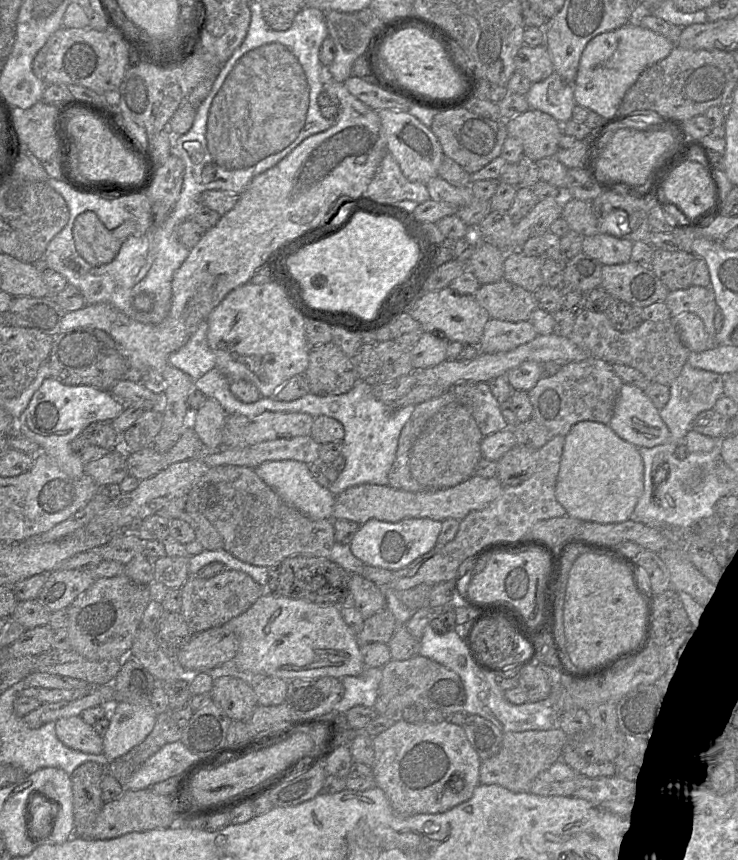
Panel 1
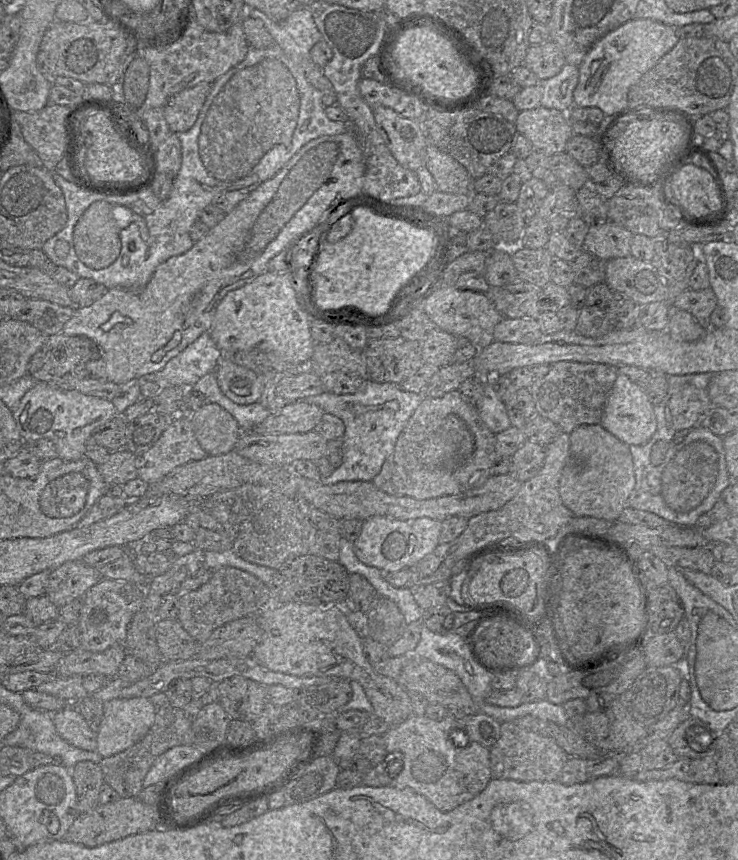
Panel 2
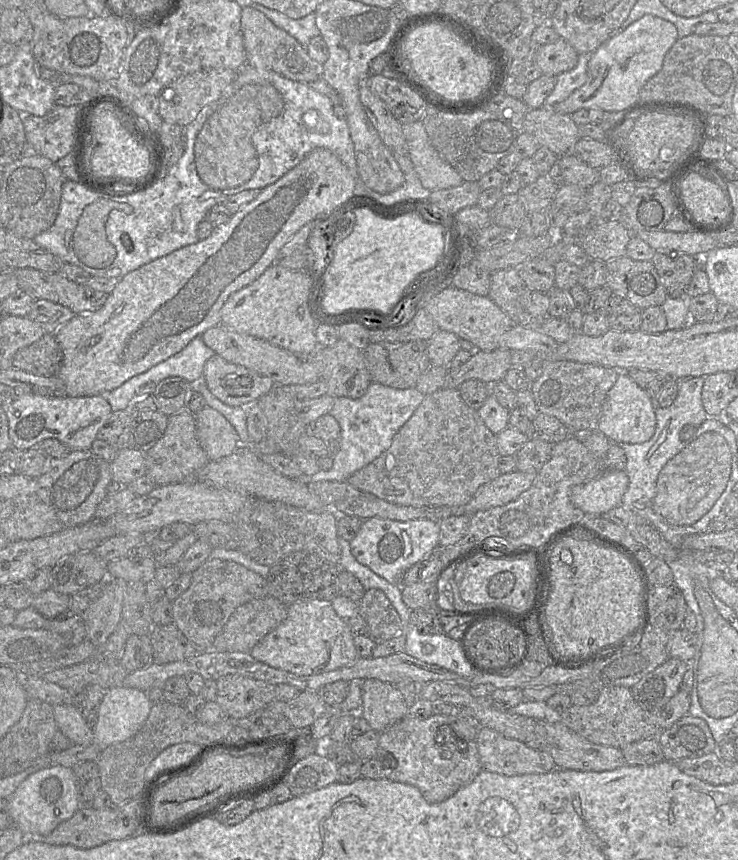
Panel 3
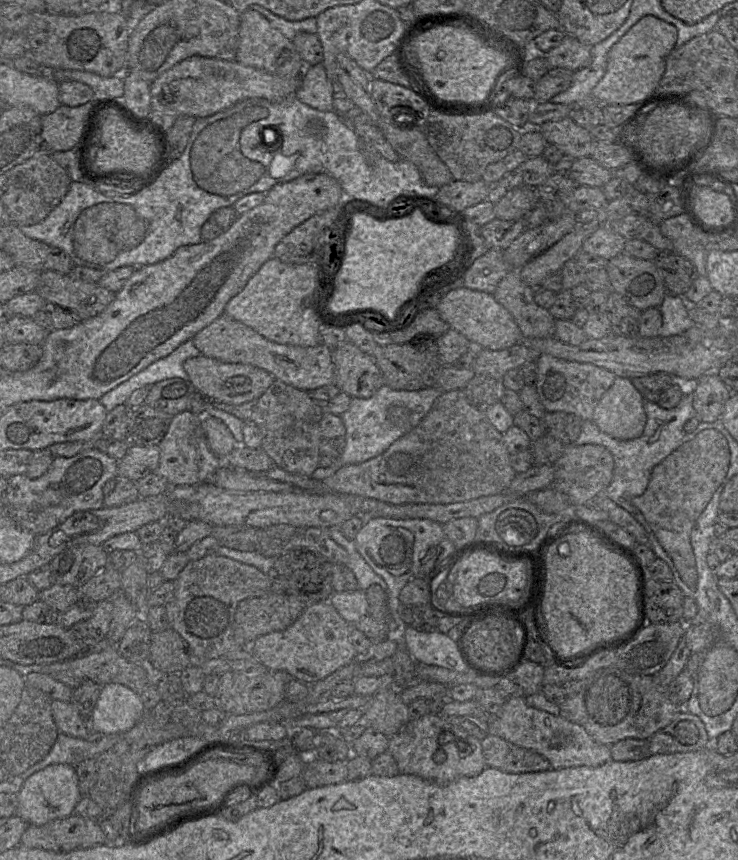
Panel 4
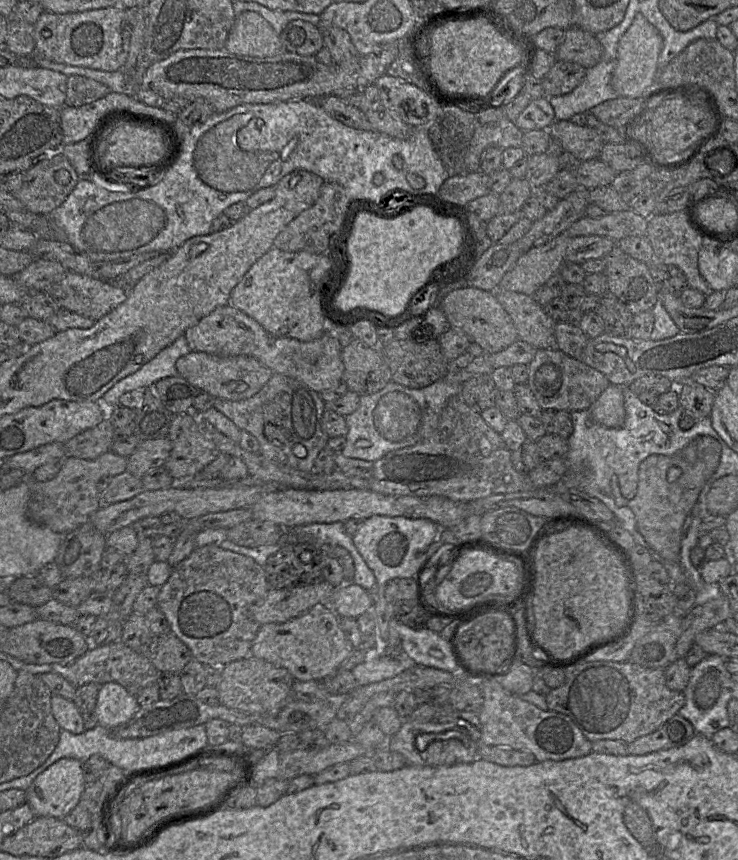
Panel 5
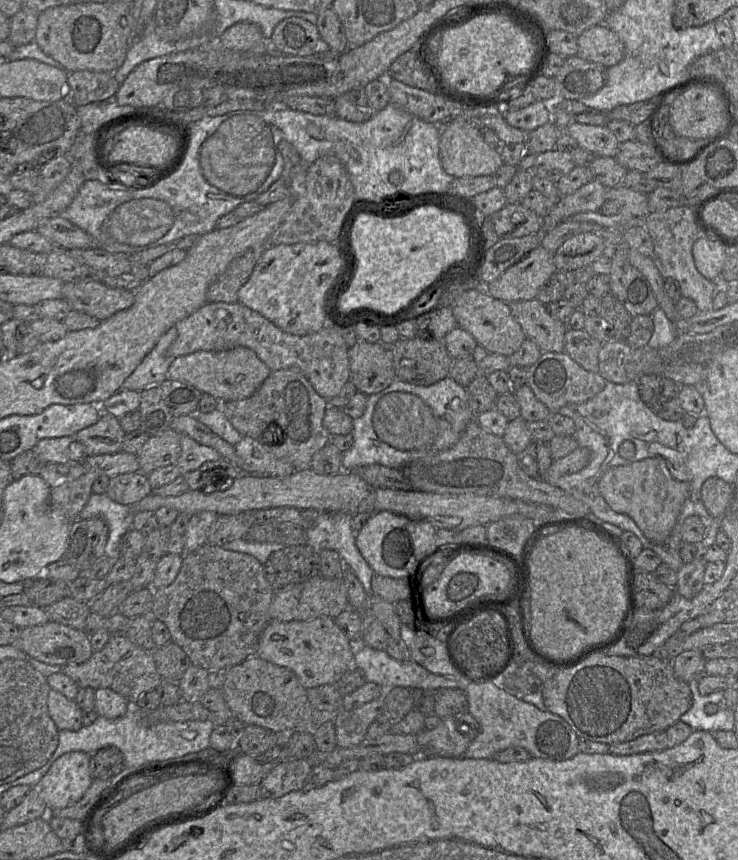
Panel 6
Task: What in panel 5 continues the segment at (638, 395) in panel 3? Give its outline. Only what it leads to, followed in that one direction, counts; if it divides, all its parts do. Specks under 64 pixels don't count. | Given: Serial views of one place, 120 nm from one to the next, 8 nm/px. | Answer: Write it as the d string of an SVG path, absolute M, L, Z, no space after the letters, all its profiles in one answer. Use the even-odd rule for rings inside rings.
M611 384L592 405L590 412L605 427L621 427L626 418L623 387Z

